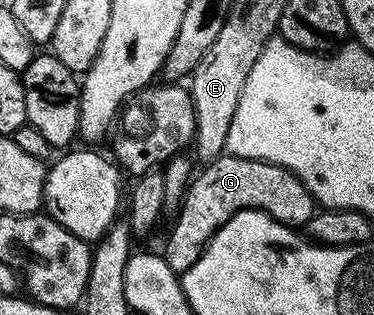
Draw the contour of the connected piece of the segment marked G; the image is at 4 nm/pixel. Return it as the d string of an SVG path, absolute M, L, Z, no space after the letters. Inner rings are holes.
M230 152L211 159L202 167L203 171L196 173L190 180L190 185L183 197L182 205L174 215L175 223L167 234L167 243L161 247L163 258L173 268L173 272L182 275L203 255L203 249L209 244L209 240L227 223L237 212L242 210L263 210L273 220L292 228L306 227L307 222L317 212L315 197L305 188L305 184L293 172L289 172L284 166L278 166L272 162L263 162L260 158L242 158Z

